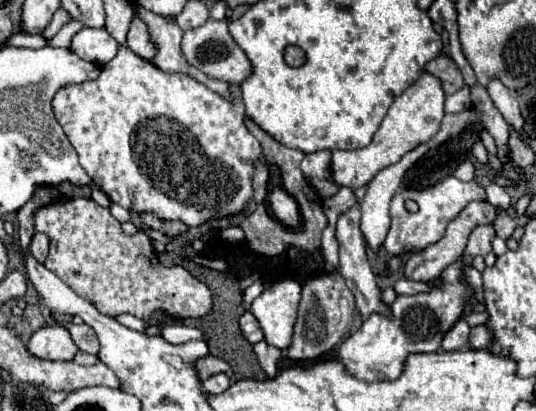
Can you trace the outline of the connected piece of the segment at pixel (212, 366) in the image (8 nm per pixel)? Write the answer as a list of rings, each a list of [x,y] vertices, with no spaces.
[[[207,355],[203,359],[197,361],[197,371],[199,371],[199,377],[205,381],[205,377],[211,377],[213,373],[225,373],[229,377],[233,377],[233,369],[219,357],[213,357],[213,355]]]

